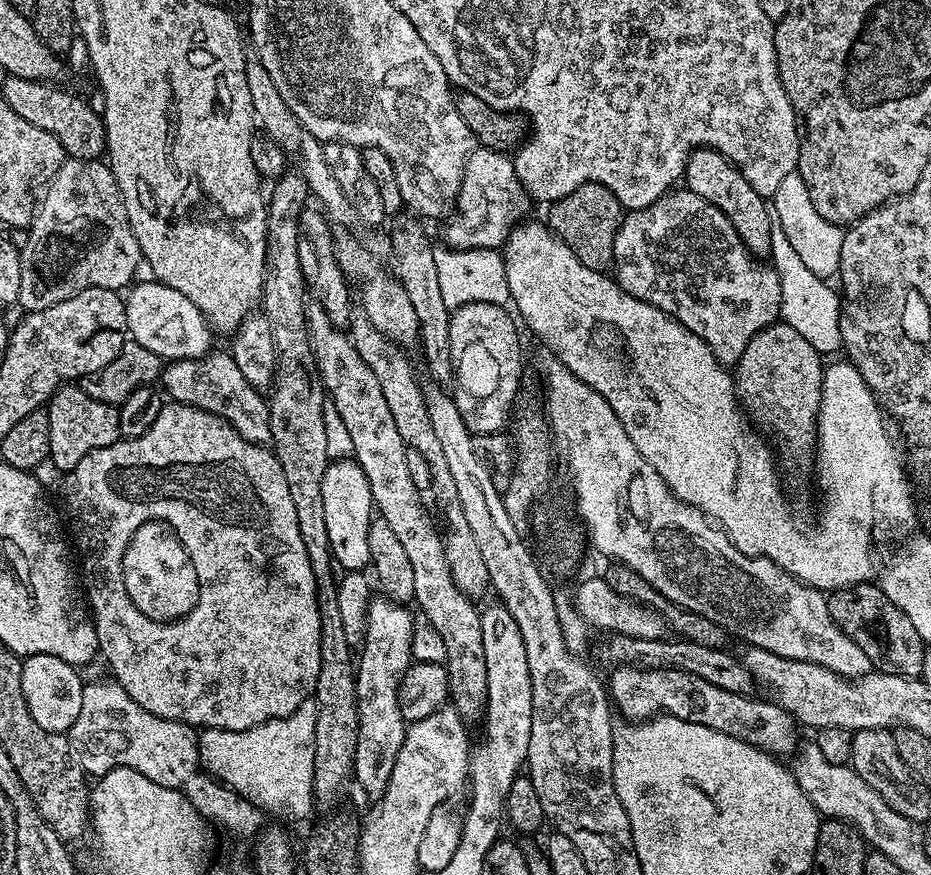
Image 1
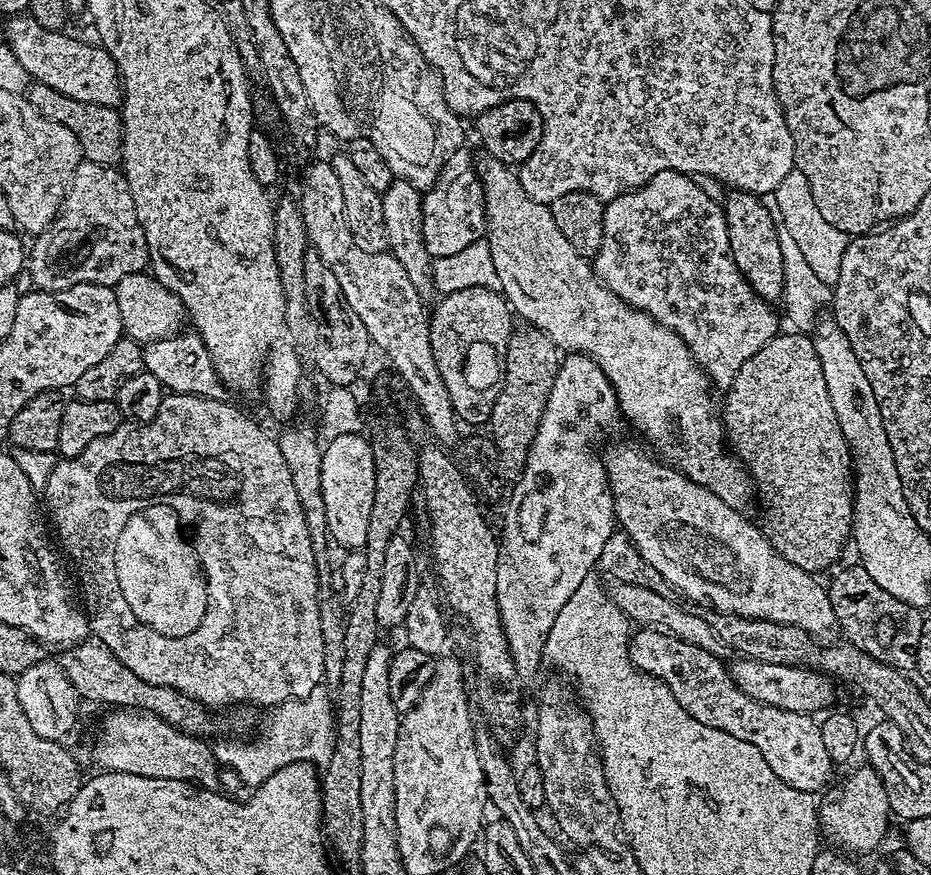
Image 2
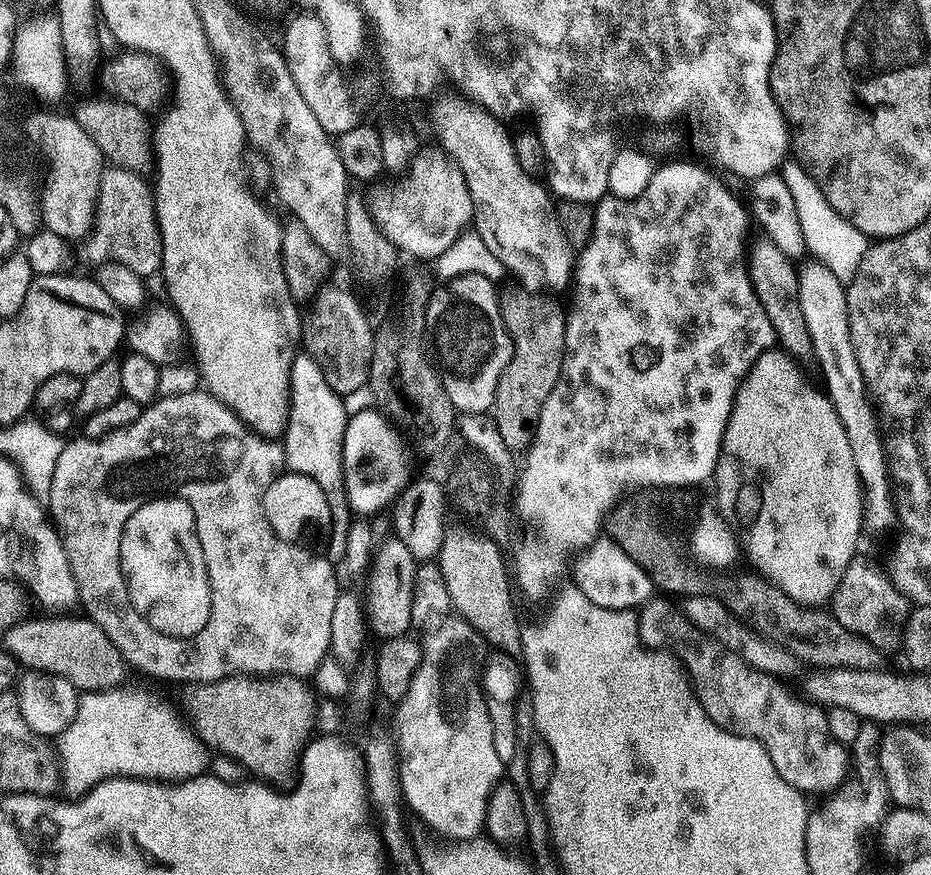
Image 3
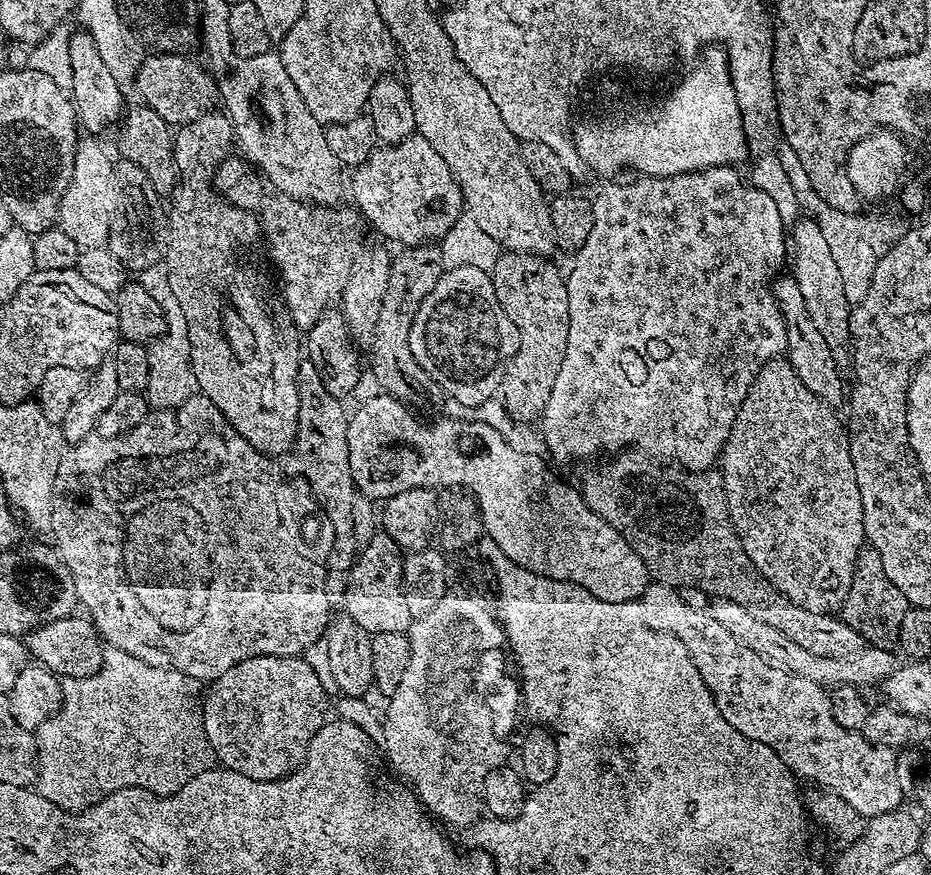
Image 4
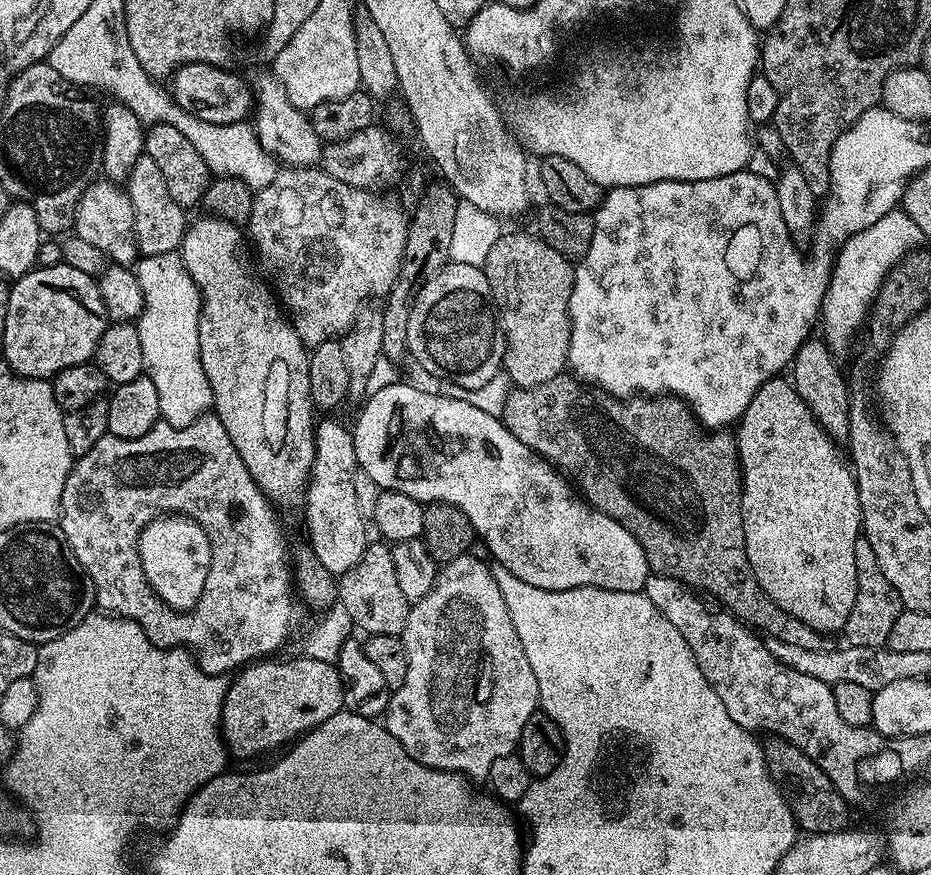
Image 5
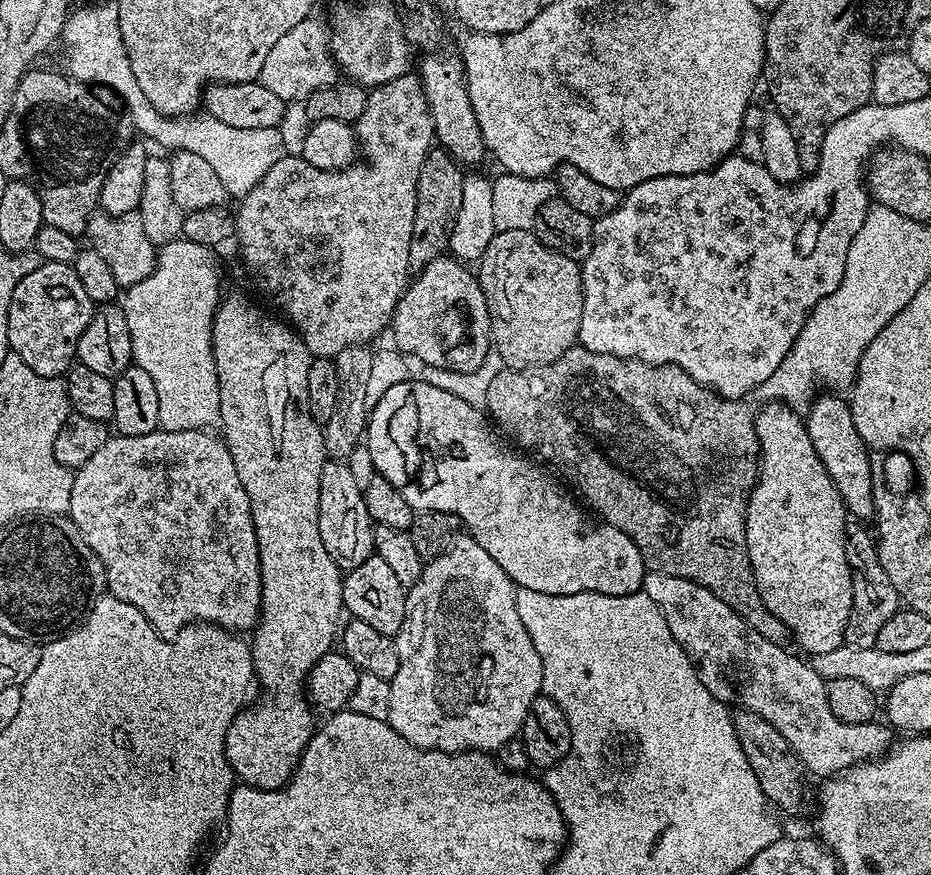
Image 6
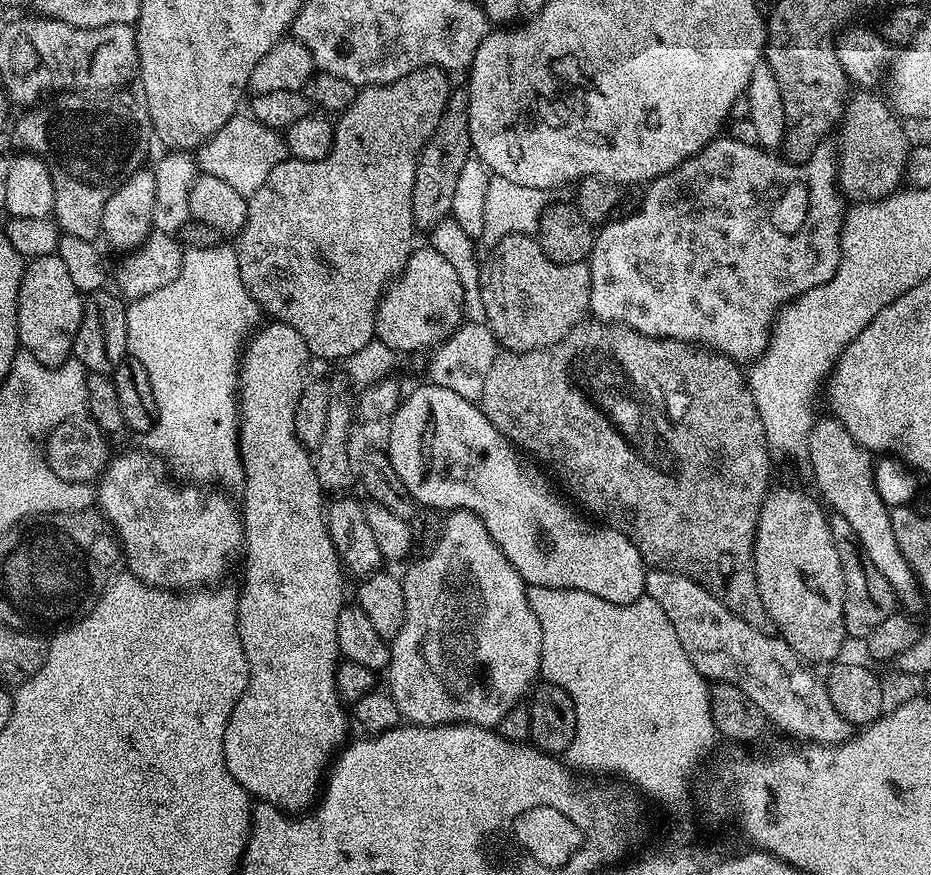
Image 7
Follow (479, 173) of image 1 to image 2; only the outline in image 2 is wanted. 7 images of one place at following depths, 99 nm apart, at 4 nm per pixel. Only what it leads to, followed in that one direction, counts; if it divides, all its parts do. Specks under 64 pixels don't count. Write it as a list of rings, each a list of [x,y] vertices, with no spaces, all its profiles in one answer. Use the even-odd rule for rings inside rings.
[[[465,154],[454,155],[440,169],[436,183],[423,193],[424,235],[426,250],[435,258],[458,254],[458,250],[466,250],[477,238],[486,232],[484,219],[484,187],[474,183],[474,164]]]

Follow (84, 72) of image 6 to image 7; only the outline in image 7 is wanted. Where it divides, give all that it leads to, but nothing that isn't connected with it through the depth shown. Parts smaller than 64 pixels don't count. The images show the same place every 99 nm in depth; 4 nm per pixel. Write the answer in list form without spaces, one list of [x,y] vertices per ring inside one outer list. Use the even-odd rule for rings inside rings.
[[[237,114],[231,116],[214,134],[200,145],[198,149],[198,164],[207,175],[214,178],[222,178],[222,182],[227,182],[233,190],[238,190],[246,198],[266,182],[266,174],[278,166],[289,155],[285,137],[277,129],[268,128],[262,122],[252,119],[248,114]]]

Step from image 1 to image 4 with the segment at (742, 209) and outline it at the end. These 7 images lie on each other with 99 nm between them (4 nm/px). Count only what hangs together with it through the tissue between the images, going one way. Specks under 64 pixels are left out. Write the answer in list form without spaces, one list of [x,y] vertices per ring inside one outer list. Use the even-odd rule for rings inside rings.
[[[784,274],[771,285],[771,289],[786,326],[788,365],[794,370],[794,374],[798,374],[798,378],[802,378],[802,386],[806,386],[806,390],[810,390],[814,398],[829,406],[843,405],[846,400],[846,380],[845,377],[844,380],[840,377],[841,365],[834,358],[830,346],[826,346],[826,338],[818,334],[818,326],[814,326],[814,318],[810,318],[810,310],[806,310],[802,290],[798,290],[798,282],[790,274]]]

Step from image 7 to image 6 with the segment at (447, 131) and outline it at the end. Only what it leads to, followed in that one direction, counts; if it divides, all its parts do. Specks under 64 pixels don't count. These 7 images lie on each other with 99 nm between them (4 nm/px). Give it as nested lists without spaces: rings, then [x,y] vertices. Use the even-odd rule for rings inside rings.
[[[436,146],[429,152],[422,162],[422,170],[418,174],[418,194],[416,195],[416,209],[414,210],[414,230],[410,238],[410,265],[413,269],[424,268],[432,260],[445,255],[449,251],[448,243],[450,234],[454,234],[454,222],[458,222],[458,210],[462,207],[462,186],[466,176],[462,171],[461,165],[449,152]]]

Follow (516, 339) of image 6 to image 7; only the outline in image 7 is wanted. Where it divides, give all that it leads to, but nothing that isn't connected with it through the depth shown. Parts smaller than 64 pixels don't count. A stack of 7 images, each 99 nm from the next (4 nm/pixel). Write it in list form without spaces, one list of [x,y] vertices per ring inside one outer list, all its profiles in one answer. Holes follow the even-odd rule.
[[[512,233],[489,249],[479,274],[486,323],[507,351],[529,352],[560,341],[589,313],[592,271],[586,262],[554,263],[533,236]]]

